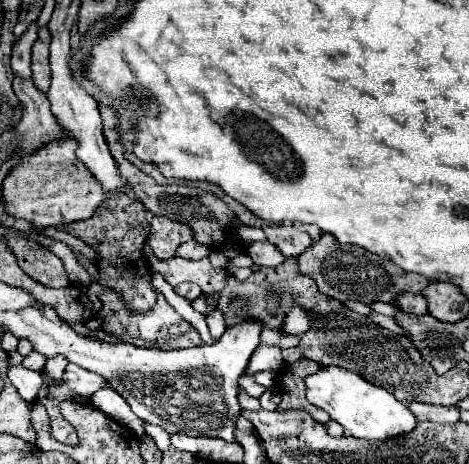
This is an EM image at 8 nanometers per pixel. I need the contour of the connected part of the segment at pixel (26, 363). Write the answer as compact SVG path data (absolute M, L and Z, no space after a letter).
M32 350L22 362L22 365L28 369L40 372L46 363L46 357Z

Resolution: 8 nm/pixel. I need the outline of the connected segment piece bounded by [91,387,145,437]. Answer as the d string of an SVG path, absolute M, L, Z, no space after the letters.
M105 387L101 391L97 391L93 397L91 397L91 403L95 407L99 407L101 411L105 411L109 417L117 419L117 423L121 423L123 427L129 427L137 437L143 437L145 435L145 429L143 429L143 421L131 413L131 407L127 405L127 401L113 389Z

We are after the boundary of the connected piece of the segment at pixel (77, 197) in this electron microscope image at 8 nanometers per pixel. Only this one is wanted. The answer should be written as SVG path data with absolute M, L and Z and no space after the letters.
M63 137L23 157L21 163L15 165L3 181L7 211L17 219L31 221L39 229L89 219L95 209L107 197L111 197L111 193L105 191L97 179L93 179L93 173L89 173L89 169L77 159L75 149L77 139Z

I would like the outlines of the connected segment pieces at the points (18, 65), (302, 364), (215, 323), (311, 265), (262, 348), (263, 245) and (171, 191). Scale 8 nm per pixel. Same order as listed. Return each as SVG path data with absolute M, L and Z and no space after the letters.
M33 23L29 31L15 43L13 47L13 57L11 57L11 67L19 77L31 77L31 47L37 41L37 25Z
M309 359L287 365L287 369L279 375L279 387L281 387L281 395L283 395L279 409L307 411L315 421L325 425L329 421L329 415L325 411L313 407L305 399L305 377L319 371L319 369L321 369L321 365L315 361L309 361Z
M213 309L209 315L207 315L207 325L209 325L209 331L215 339L219 339L223 333L225 333L225 313L221 309Z
M323 233L319 241L313 241L313 245L305 249L297 257L297 261L299 261L299 269L303 271L303 275L309 275L311 279L315 279L315 283L319 285L319 291L337 301L353 299L353 301L361 301L367 305L373 301L393 303L399 293L403 291L421 293L429 285L429 281L423 275L407 273L399 269L393 261L373 255L361 247L341 245L329 233Z
M259 345L249 359L249 369L245 369L245 375L255 375L259 371L277 371L281 365L281 347L277 345Z
M253 241L247 247L247 255L253 259L253 263L261 267L277 267L285 261L285 257L269 241Z
M101 105L101 117L103 117L103 125L105 125L105 139L107 139L107 145L111 149L113 159L117 161L117 167L121 171L121 177L125 177L133 185L135 197L145 205L147 211L151 211L153 215L163 215L163 217L169 217L169 219L177 219L181 223L187 223L195 231L195 241L199 241L199 243L203 243L203 245L207 245L211 249L217 249L217 247L221 247L225 243L233 241L227 235L227 227L239 225L241 221L229 211L229 207L219 197L215 197L211 191L201 189L201 187L189 187L189 185L157 185L153 177L145 175L141 169L137 169L125 157L125 145L121 143L119 133L117 133L119 117L113 111L113 107Z

